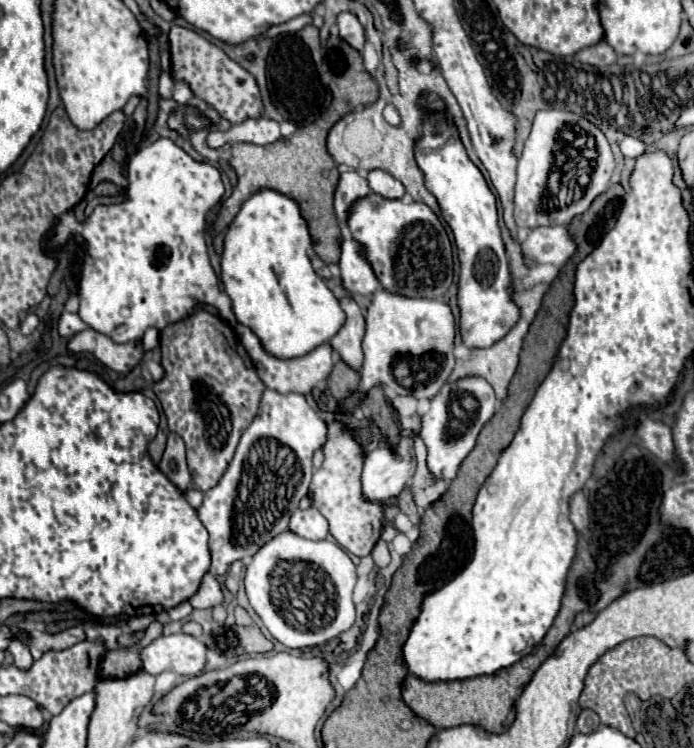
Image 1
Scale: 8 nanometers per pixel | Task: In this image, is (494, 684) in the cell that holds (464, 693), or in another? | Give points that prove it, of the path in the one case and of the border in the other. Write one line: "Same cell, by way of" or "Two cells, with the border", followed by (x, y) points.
Same cell, by way of (480, 691)

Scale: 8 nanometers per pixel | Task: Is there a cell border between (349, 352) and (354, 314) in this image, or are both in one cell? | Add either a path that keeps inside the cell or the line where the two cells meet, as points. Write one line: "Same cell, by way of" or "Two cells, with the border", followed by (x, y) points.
Same cell, by way of (353, 334)

